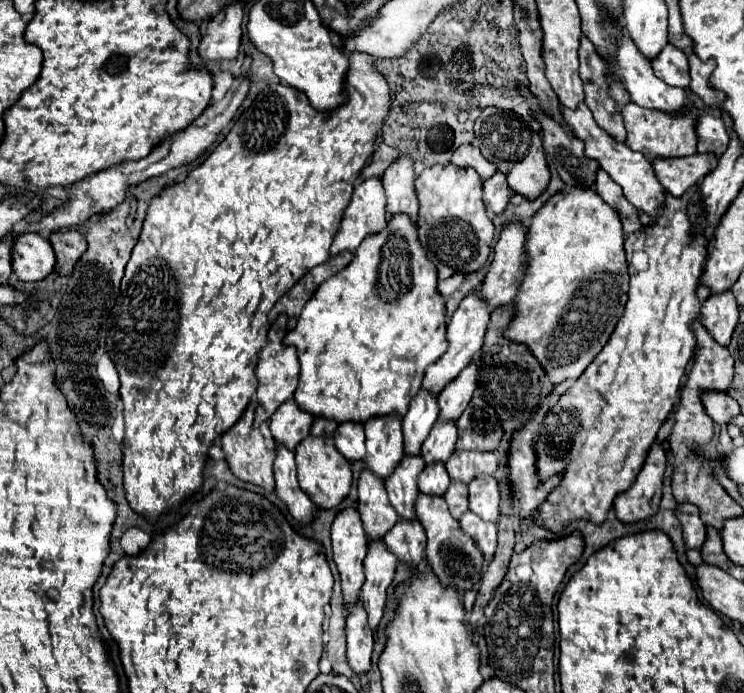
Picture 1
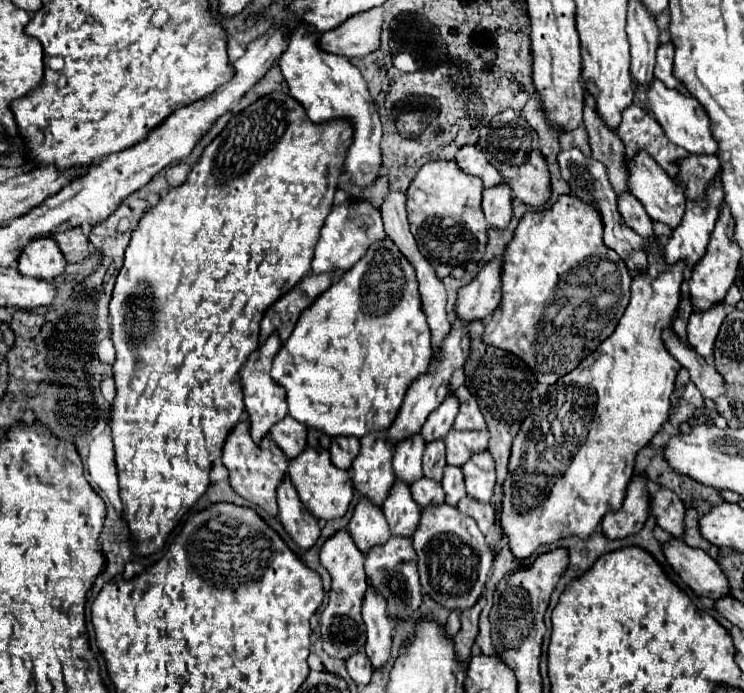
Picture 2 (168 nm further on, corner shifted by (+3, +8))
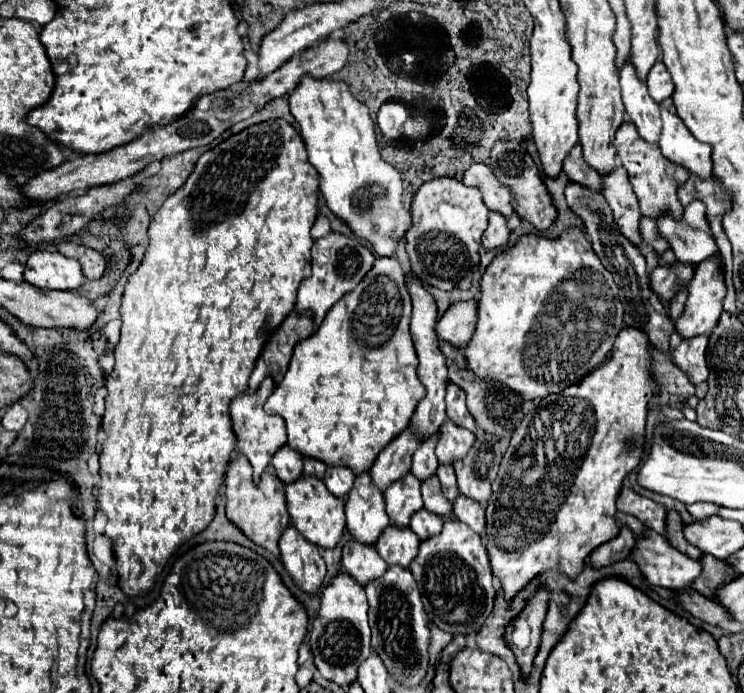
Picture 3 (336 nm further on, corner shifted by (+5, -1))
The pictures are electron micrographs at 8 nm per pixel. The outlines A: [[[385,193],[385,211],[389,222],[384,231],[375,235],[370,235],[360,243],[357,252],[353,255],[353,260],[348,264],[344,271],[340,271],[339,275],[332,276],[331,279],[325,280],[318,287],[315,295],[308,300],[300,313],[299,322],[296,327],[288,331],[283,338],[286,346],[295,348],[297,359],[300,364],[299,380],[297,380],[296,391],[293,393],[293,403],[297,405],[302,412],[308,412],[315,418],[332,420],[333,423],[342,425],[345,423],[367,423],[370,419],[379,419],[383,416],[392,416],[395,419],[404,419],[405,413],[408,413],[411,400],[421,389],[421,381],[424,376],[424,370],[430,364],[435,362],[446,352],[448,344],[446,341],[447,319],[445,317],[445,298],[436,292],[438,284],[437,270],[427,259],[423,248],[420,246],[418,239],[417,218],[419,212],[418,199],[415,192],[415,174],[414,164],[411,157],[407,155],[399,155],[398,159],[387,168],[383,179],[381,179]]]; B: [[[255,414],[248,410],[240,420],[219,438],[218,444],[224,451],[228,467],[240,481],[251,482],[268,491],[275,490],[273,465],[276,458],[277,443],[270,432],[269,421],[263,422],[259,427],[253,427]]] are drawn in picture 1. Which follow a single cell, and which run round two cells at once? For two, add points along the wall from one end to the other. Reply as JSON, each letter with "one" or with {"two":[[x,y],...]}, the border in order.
{"A":{"two":[[389,218],[394,214],[405,214],[416,223]]},"B":"one"}

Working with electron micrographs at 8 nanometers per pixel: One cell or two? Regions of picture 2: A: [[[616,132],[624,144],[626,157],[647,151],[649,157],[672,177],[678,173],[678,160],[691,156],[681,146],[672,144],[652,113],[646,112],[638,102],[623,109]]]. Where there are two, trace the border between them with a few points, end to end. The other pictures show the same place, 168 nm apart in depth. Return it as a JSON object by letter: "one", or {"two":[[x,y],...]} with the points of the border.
{"A":"one"}

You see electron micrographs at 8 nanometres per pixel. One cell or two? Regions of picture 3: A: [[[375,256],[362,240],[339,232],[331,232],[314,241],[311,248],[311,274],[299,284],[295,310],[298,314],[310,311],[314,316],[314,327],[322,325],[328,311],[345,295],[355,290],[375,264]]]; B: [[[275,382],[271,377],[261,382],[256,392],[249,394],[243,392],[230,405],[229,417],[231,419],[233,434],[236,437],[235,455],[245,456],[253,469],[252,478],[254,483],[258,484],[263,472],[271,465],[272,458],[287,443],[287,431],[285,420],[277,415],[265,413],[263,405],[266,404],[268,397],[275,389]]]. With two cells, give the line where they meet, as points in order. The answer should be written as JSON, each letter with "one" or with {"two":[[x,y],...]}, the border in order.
{"A":"one","B":"one"}

